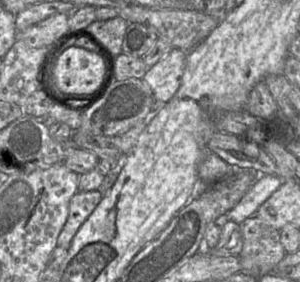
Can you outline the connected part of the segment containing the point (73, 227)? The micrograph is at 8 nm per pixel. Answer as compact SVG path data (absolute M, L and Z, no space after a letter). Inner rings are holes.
M99 190L78 191L70 200L69 215L58 237L58 246L68 249L82 224L99 205L104 194Z

